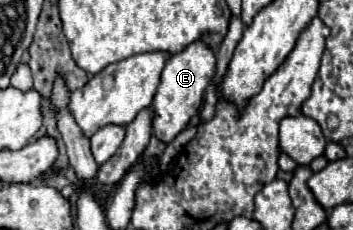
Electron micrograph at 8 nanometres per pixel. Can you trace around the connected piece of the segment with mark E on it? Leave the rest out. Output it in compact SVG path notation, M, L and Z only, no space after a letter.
M200 41L188 45L182 53L176 53L166 61L160 85L158 85L154 101L152 101L152 111L154 111L152 133L158 141L162 141L166 145L172 143L174 137L186 129L192 115L196 115L200 111L202 101L204 101L204 91L212 81L214 69L216 69L214 51Z

